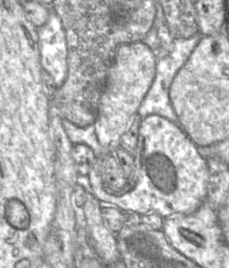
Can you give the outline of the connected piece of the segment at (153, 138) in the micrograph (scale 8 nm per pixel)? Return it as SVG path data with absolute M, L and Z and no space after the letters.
M157 114L141 120L135 158L135 170L128 184L120 192L111 192L104 182L102 170L97 170L97 180L89 181L89 190L95 198L114 204L123 211L140 215L153 213L163 218L174 214L192 214L206 200L209 168L196 144L178 123Z

